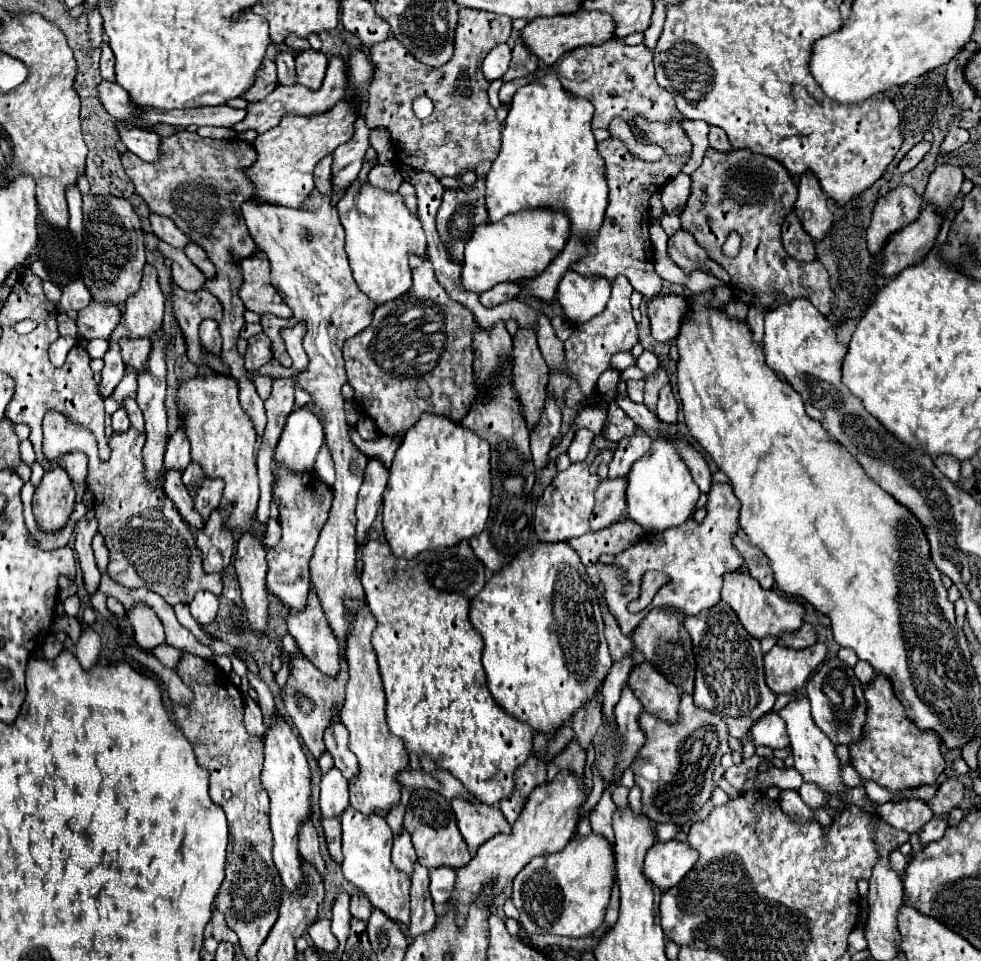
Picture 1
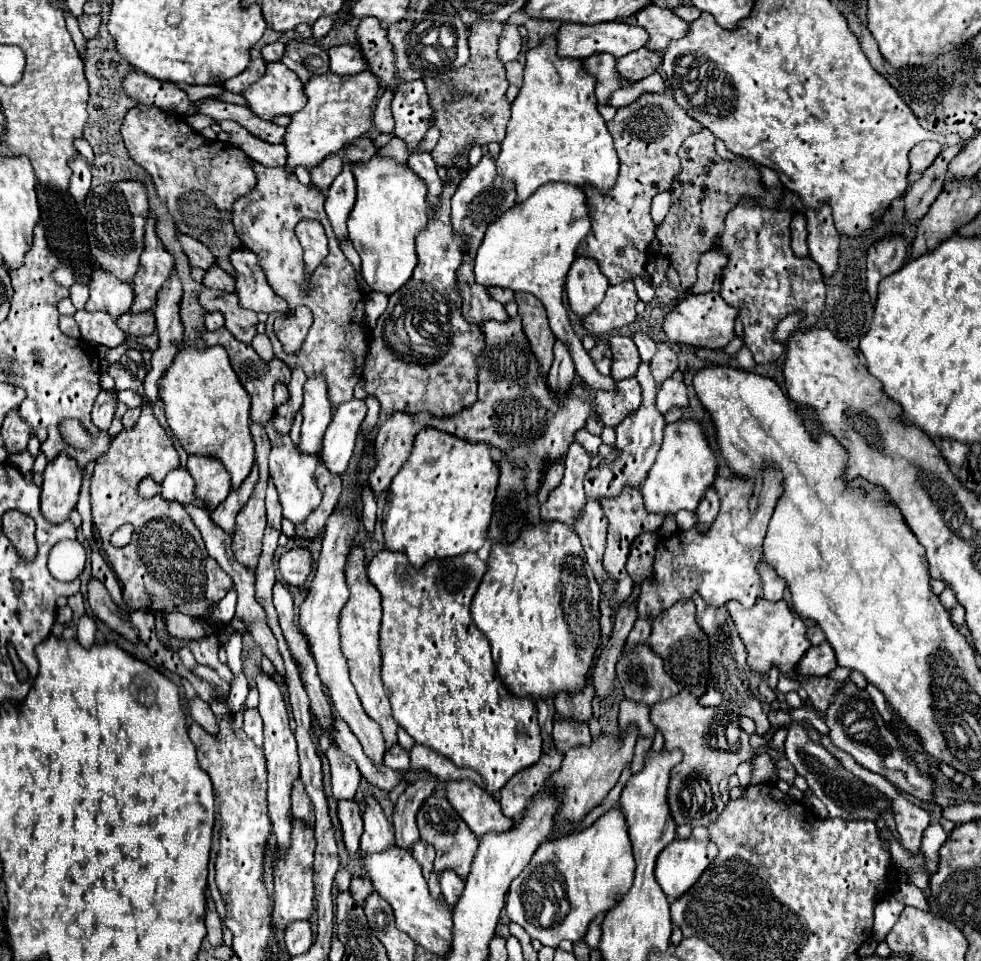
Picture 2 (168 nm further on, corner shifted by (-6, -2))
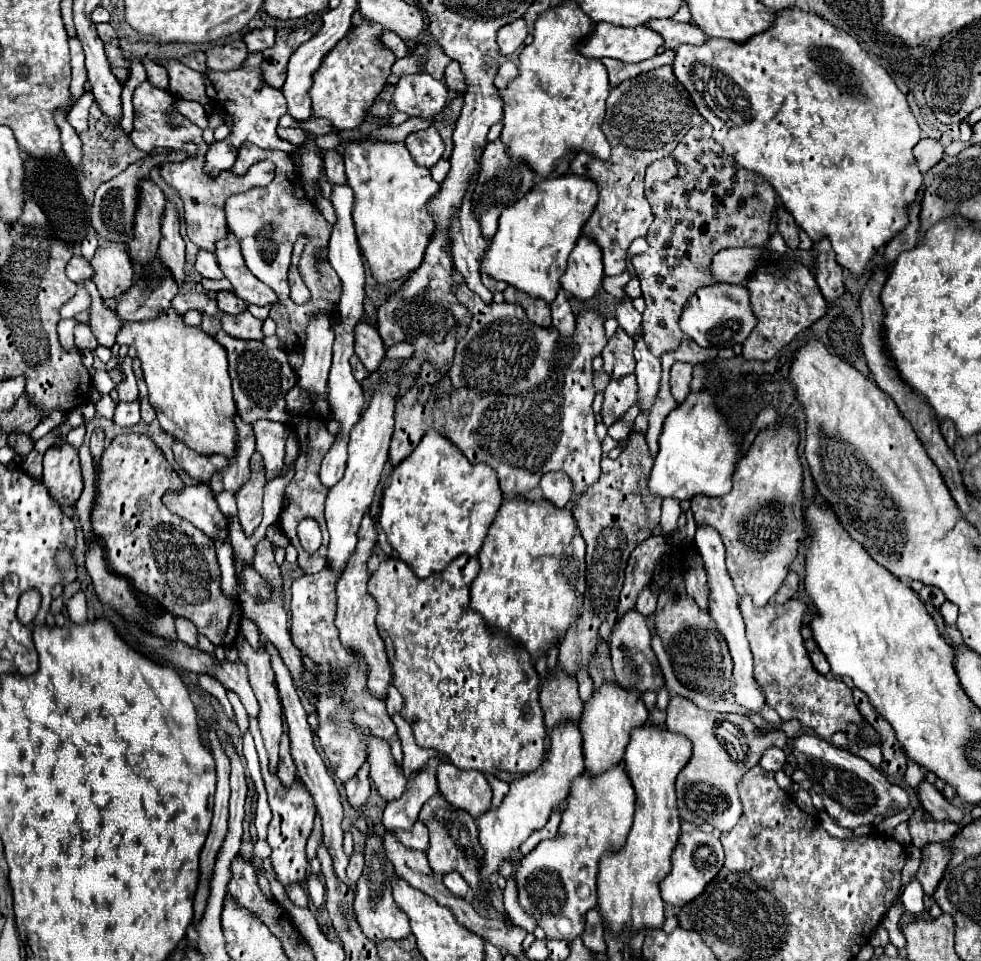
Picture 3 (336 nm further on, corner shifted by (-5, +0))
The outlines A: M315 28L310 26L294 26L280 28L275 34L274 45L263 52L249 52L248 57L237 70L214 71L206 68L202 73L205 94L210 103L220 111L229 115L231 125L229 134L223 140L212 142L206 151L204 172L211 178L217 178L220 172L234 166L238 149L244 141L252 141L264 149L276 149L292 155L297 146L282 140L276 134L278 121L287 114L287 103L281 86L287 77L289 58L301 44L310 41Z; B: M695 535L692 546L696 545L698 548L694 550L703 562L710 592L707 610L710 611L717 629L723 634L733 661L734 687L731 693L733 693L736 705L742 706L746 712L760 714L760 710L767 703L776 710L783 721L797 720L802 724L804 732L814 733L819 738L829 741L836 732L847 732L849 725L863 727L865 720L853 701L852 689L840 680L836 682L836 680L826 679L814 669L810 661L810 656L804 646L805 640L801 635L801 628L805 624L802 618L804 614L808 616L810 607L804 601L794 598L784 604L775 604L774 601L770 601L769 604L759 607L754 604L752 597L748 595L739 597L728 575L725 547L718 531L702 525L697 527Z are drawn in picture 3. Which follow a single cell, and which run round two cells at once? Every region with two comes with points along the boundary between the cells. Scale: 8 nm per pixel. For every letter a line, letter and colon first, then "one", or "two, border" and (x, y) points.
A: two, border (262, 52), (263, 59), (260, 65), (262, 80), (268, 85), (280, 89)
B: two, border (739, 597), (739, 611), (752, 656), (753, 678), (759, 685), (767, 702)

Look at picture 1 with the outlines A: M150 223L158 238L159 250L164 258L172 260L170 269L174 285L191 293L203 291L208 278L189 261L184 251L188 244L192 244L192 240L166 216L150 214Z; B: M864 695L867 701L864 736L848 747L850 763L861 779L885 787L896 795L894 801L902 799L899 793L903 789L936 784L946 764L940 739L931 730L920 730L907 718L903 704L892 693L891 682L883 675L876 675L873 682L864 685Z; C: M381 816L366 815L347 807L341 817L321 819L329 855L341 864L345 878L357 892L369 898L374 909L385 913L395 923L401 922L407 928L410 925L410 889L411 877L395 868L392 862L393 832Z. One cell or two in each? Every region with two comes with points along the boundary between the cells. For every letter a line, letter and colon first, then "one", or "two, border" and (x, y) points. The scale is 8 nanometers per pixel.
A: two, border (158, 239), (160, 238), (172, 247), (183, 250)
B: one
C: two, border (340, 817), (341, 840), (342, 863)

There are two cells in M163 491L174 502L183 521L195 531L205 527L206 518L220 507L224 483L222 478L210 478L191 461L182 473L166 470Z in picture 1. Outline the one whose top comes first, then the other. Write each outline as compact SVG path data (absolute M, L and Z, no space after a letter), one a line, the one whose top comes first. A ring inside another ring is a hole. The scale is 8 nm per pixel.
M191 461L182 472L182 482L194 502L195 511L199 512L202 518L208 518L213 510L220 507L224 490L222 478L206 476L203 469L195 461Z
M166 470L164 476L163 491L166 496L174 502L183 521L193 530L201 531L205 527L206 519L195 511L194 502L182 482L182 473Z

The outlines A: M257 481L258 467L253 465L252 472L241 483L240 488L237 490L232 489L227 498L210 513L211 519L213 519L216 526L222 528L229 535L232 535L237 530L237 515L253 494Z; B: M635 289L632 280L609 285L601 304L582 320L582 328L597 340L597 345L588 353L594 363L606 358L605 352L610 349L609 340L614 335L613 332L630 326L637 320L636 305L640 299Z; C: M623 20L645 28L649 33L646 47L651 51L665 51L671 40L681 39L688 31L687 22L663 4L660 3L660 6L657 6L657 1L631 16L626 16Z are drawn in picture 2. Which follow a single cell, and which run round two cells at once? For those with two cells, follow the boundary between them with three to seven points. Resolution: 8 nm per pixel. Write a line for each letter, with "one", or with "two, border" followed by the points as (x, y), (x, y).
A: one
B: one
C: one

